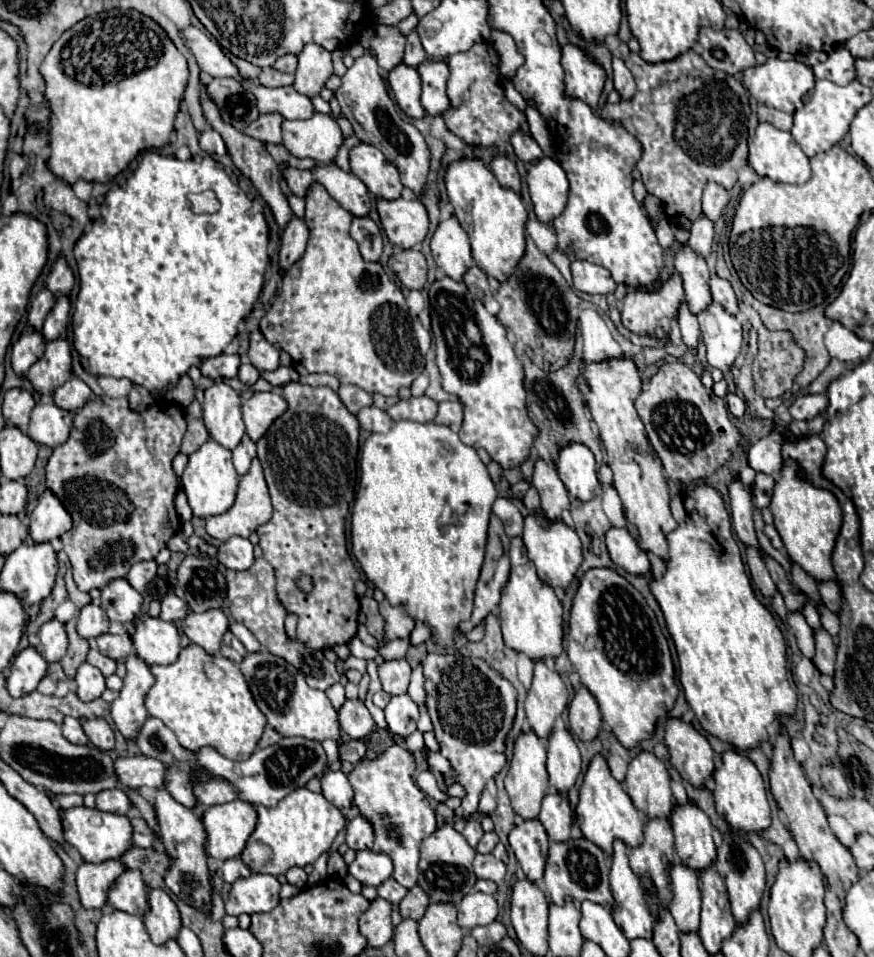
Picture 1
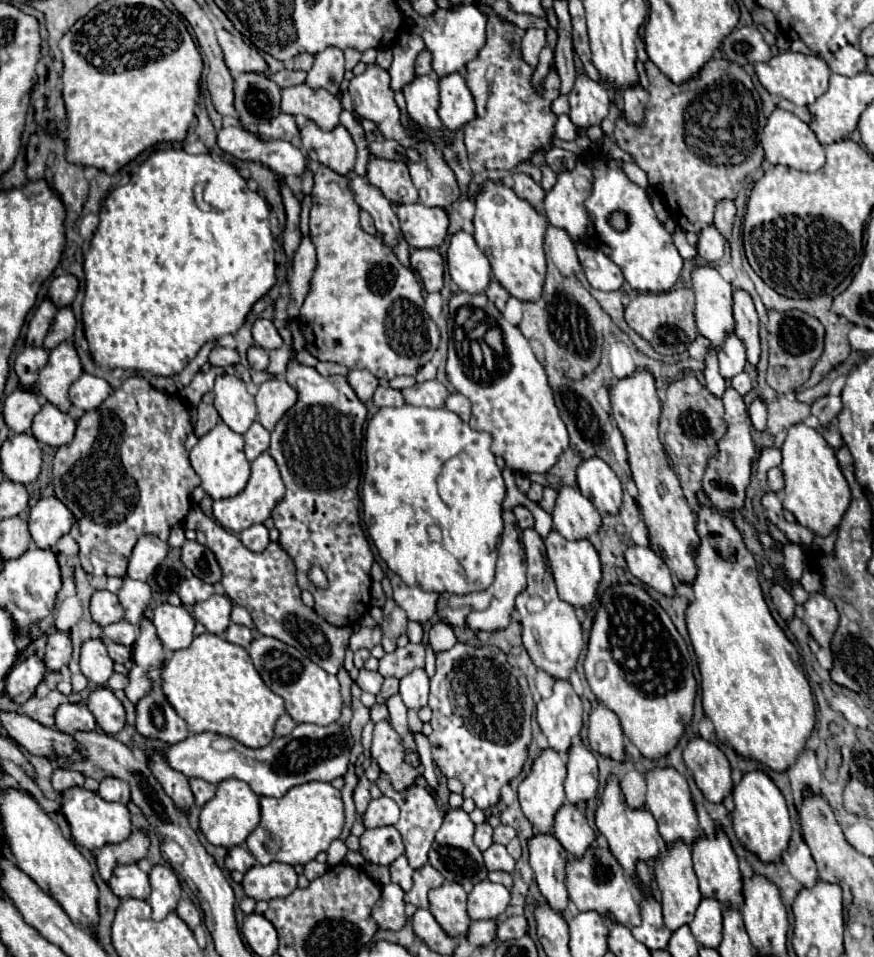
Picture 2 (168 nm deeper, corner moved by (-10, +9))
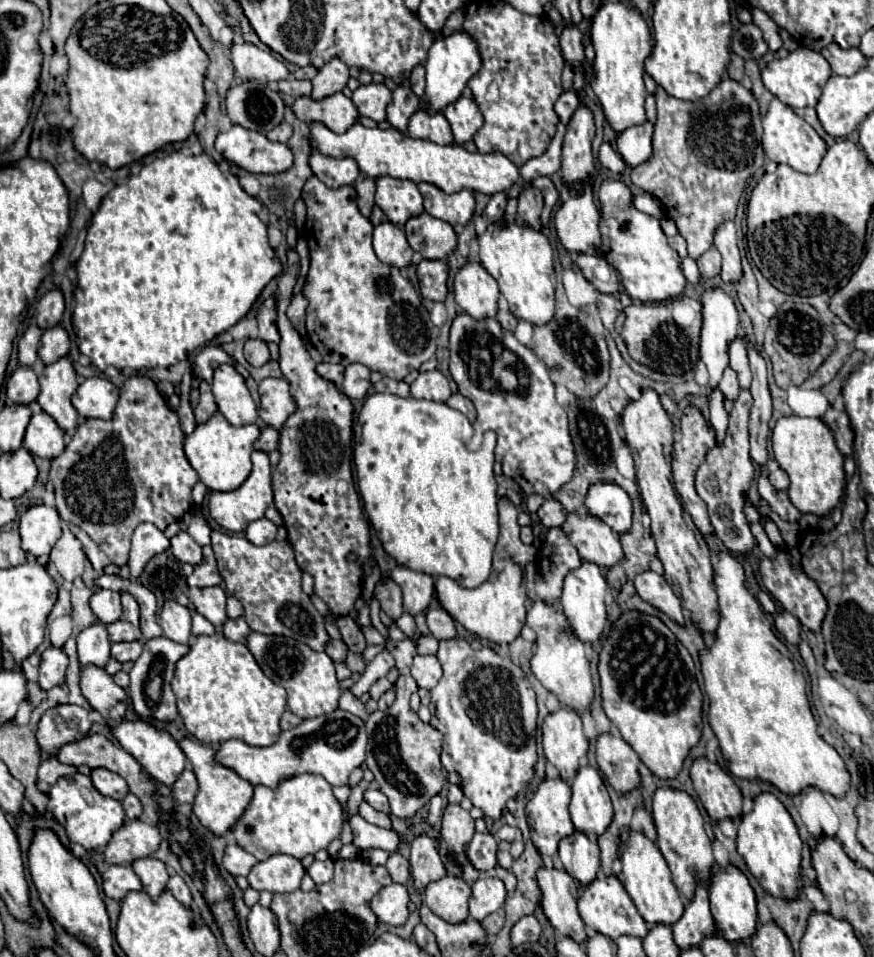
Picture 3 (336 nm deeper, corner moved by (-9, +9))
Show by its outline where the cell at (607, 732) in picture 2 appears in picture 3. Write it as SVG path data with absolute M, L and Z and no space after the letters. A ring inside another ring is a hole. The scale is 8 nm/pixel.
M599 735L597 739L597 763L599 771L607 777L609 785L627 795L641 785L639 755L623 741L621 735Z

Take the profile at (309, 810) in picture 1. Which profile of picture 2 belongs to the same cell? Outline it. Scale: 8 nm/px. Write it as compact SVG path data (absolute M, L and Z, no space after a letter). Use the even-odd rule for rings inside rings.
M310 781L298 787L292 787L284 797L262 797L260 799L260 825L248 835L246 845L250 853L262 863L272 861L288 865L306 865L320 851L326 851L334 839L340 837L344 827L344 803L340 791L330 783Z

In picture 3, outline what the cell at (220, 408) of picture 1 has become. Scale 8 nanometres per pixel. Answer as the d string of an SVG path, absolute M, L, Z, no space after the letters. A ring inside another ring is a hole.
M219 365L213 379L213 395L219 411L231 425L249 425L257 421L257 409L245 385L245 379L233 365Z

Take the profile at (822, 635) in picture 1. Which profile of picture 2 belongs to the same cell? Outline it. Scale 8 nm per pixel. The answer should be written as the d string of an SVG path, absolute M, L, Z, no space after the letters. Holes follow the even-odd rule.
M812 593L810 599L804 603L804 613L800 617L810 627L810 633L816 643L828 649L838 629L838 611L834 603L820 593Z

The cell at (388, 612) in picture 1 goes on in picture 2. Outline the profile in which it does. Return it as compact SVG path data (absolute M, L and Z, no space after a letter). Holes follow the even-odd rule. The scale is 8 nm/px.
M398 575L390 577L394 589L394 601L406 611L410 621L426 623L436 615L438 593L426 593L420 587L408 587L400 581Z

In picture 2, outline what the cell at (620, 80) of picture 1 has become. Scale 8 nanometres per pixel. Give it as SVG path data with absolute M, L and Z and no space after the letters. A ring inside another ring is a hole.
M634 83L624 89L624 113L628 121L640 123L642 121L642 109L648 101L648 91L642 87L642 83Z

